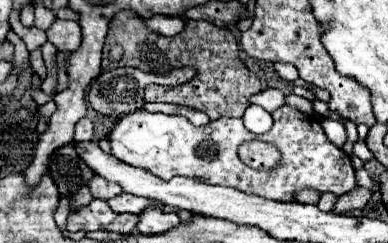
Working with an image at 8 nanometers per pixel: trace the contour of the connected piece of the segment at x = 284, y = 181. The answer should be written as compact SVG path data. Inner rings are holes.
M281 106L273 112L273 128L261 136L249 132L241 118L219 118L207 126L193 126L187 118L151 114L137 110L121 116L115 128L107 136L111 154L129 166L149 170L151 174L171 180L173 176L199 178L207 184L231 186L245 194L257 194L261 198L293 202L297 190L315 188L319 192L333 192L337 196L351 192L355 184L355 170L351 158L331 144L319 124L317 116L307 116L291 106ZM249 140L263 140L273 144L281 152L281 160L271 170L253 170L239 160L237 148Z

